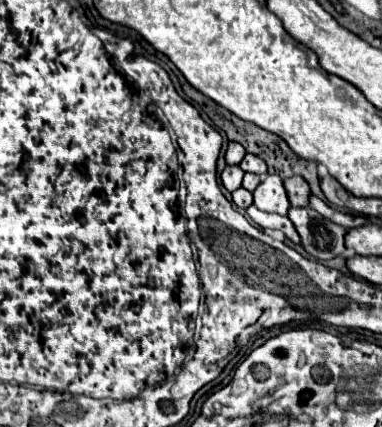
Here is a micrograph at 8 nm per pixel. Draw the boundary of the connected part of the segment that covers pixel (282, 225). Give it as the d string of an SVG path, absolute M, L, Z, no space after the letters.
M250 205L250 207L246 209L246 215L248 215L256 225L260 225L260 227L266 229L266 231L282 231L292 243L298 243L298 241L300 241L296 229L294 229L294 225L292 225L292 221L290 221L286 215L264 213L264 211L256 209L254 205Z

